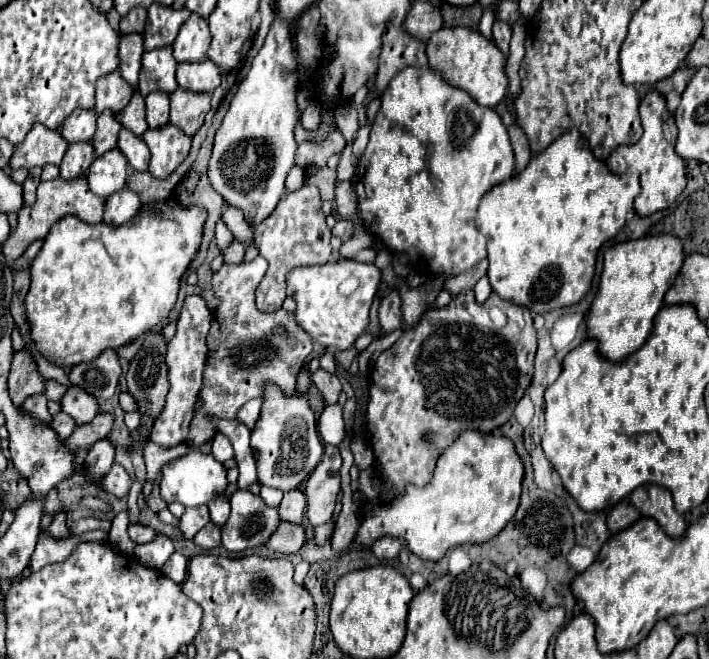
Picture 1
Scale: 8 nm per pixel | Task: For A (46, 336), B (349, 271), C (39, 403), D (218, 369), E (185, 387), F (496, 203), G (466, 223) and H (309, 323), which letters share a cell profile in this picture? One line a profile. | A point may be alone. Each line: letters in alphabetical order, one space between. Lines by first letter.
A
B H
C
D
E
F
G

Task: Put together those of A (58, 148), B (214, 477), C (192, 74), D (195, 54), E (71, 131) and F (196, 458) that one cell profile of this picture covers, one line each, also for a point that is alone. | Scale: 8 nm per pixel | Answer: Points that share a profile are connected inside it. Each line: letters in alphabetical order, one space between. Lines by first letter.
A
B F
C
D
E

